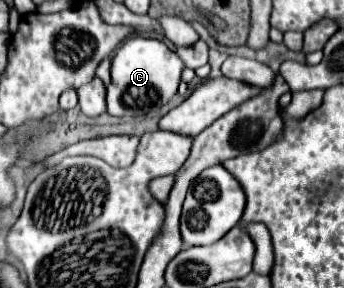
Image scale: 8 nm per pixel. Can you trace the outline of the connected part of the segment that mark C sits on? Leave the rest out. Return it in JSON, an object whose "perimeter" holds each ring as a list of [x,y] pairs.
{"perimeter":[[[130,36],[112,58],[112,82],[108,86],[108,114],[112,116],[144,116],[164,106],[178,90],[184,62],[164,42],[156,38]]]}

